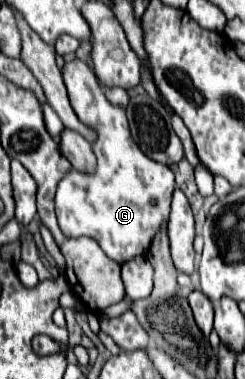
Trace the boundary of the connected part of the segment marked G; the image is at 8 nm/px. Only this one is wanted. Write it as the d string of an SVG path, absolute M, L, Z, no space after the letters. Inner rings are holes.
M77 58L67 62L62 76L77 118L97 132L97 140L93 142L97 168L89 174L71 168L57 184L55 212L59 228L69 238L95 238L111 260L125 264L127 260L149 252L153 236L161 224L169 220L175 176L167 164L153 162L131 140L125 110L107 100L93 70L83 60ZM105 142L107 148L115 148L115 162L103 154ZM151 200L155 200L155 204L151 204Z

